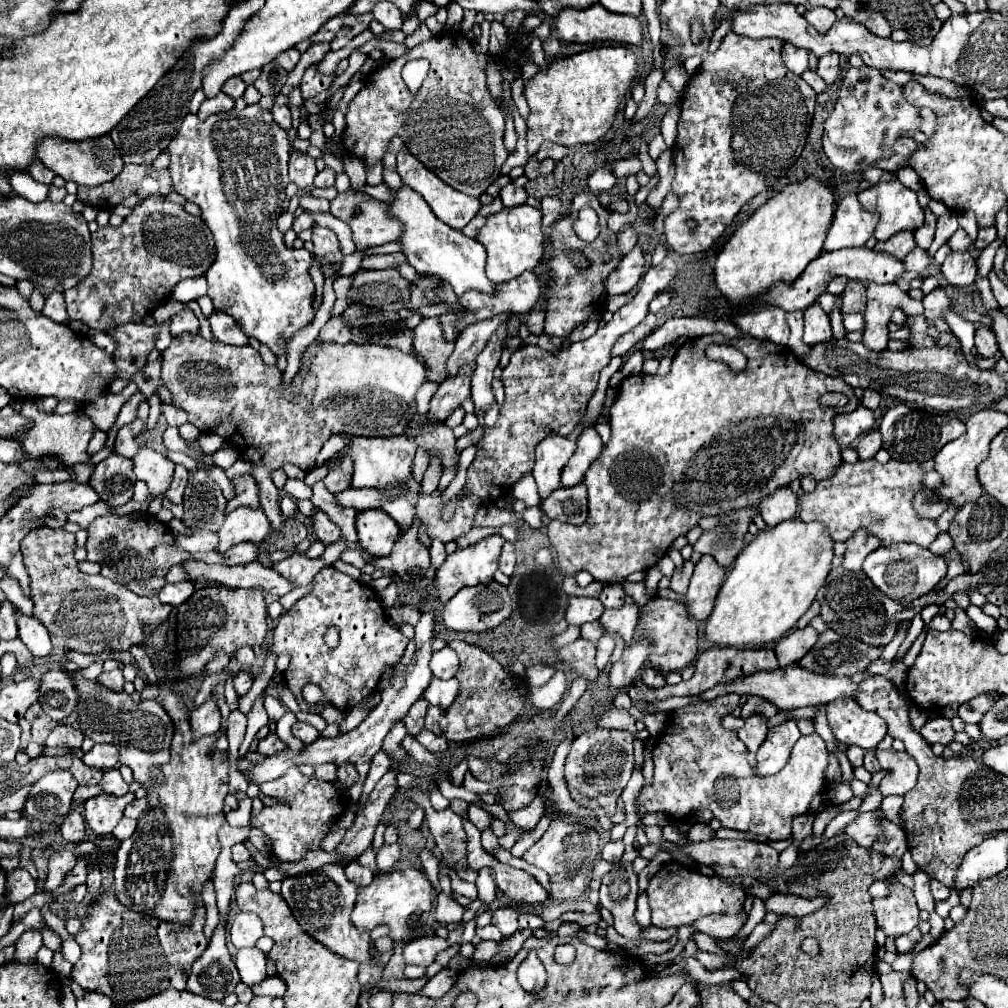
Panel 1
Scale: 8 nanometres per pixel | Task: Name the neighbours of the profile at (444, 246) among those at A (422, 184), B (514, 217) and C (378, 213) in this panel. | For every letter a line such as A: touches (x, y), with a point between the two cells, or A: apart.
A: touches (430, 208)
B: touches (485, 260)
C: touches (396, 218)

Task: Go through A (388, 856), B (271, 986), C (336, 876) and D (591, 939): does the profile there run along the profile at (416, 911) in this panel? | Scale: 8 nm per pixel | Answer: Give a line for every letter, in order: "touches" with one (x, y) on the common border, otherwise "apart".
A: touches (387, 871)
B: apart
C: touches (352, 911)
D: apart

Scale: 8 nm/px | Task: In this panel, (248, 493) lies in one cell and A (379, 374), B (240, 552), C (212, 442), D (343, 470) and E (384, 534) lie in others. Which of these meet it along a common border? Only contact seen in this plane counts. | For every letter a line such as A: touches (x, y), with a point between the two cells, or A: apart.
A: touches (257, 487)
B: apart
C: apart
D: apart
E: apart

